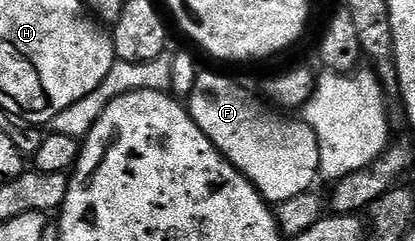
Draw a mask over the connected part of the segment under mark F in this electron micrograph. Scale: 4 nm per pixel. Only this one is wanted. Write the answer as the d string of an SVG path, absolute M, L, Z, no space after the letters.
M203 70L198 73L185 104L199 129L256 188L259 195L268 202L278 202L308 191L315 176L317 180L320 175L319 143L317 134L313 134L313 130L302 119L290 120L287 117L290 115L280 114L262 99L259 100L254 100L229 77Z

